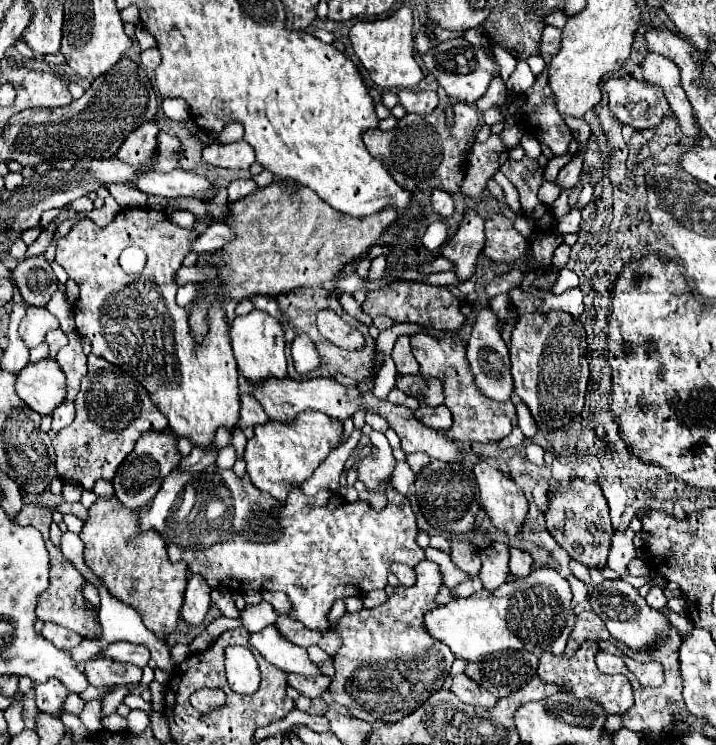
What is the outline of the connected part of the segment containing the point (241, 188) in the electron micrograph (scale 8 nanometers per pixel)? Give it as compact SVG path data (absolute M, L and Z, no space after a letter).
M252 178L234 180L234 182L230 182L230 186L228 186L228 202L232 204L232 202L236 202L236 200L248 196L248 194L252 194L256 188L258 188L258 186L256 186L256 182L254 182Z

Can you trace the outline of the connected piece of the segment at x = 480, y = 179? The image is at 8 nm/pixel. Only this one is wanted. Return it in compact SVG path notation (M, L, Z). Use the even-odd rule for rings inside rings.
M494 134L484 144L476 142L470 158L468 158L468 170L462 182L462 192L470 198L480 198L482 190L486 188L486 182L490 176L508 160L508 150L502 144L502 136Z

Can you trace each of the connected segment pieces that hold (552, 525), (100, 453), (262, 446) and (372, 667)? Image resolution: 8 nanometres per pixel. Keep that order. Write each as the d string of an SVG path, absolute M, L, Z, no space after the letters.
M572 478L568 484L554 482L548 492L548 508L544 516L548 532L570 554L570 558L582 562L588 568L606 564L614 528L608 514L608 502L596 482L586 484L582 478Z
M88 356L88 374L82 378L76 396L76 418L70 426L62 428L52 446L56 450L58 476L74 480L86 490L92 490L96 480L112 480L120 462L134 450L136 440L146 430L166 430L168 418L160 414L158 406L148 398L148 390L130 374L104 358Z
M302 412L292 422L268 420L266 424L254 426L254 438L248 440L248 446L244 452L244 460L248 464L246 472L258 490L270 492L278 502L284 502L288 496L288 490L296 484L302 484L306 478L310 478L312 472L324 462L328 452L340 444L342 432L344 432L344 424L340 420L328 418L326 414L320 414L320 412Z
M422 560L414 570L418 576L414 586L398 586L388 602L372 610L362 608L356 614L346 612L336 624L344 644L334 656L336 676L330 694L340 706L362 708L384 722L398 722L420 708L450 678L454 662L452 650L424 630L424 614L438 606L436 594L444 584L442 572L430 560Z

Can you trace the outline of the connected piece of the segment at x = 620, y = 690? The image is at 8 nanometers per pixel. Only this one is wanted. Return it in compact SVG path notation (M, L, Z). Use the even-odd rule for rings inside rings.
M584 642L580 646L580 650L576 650L576 654L572 658L544 654L540 658L538 676L544 682L552 682L558 688L564 688L566 692L572 692L574 698L592 698L598 706L602 706L606 716L624 714L634 704L632 684L622 674L616 674L616 676L600 674L600 670L596 670L596 652L598 652L598 644L596 642Z

